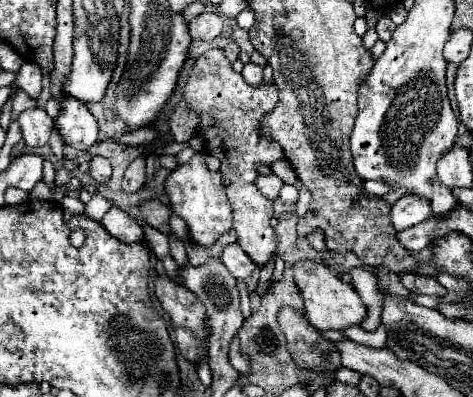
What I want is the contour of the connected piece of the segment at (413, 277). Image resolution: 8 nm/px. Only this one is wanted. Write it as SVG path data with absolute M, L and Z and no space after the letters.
M407 272L401 276L403 286L411 292L411 294L429 294L429 296L445 296L447 288L443 288L435 278L431 276L423 276L423 274L413 274Z

